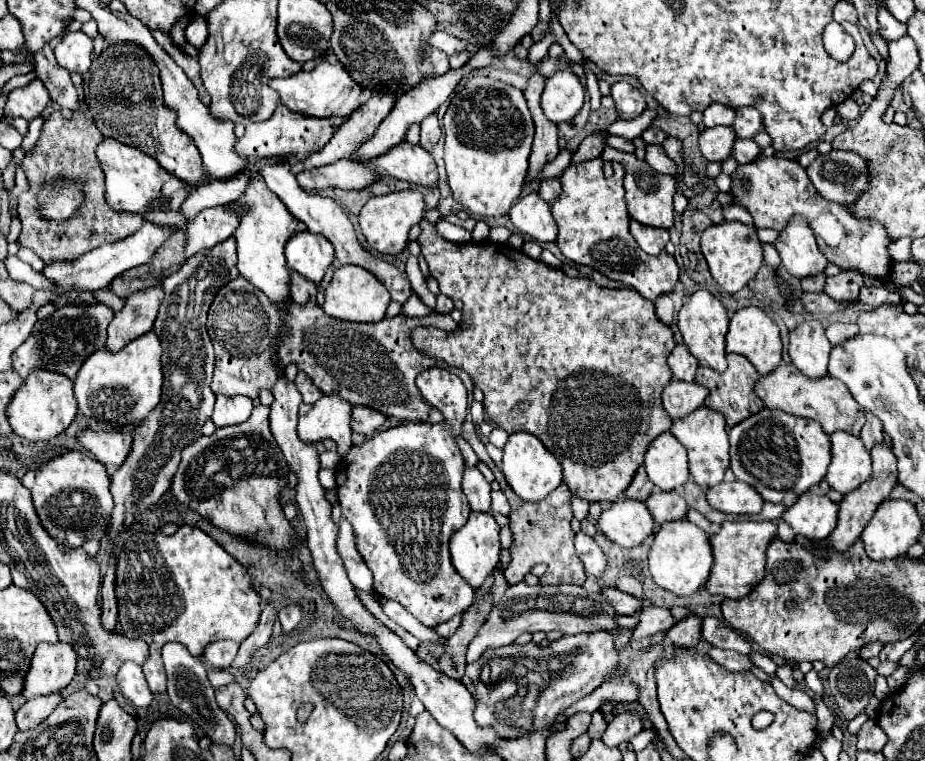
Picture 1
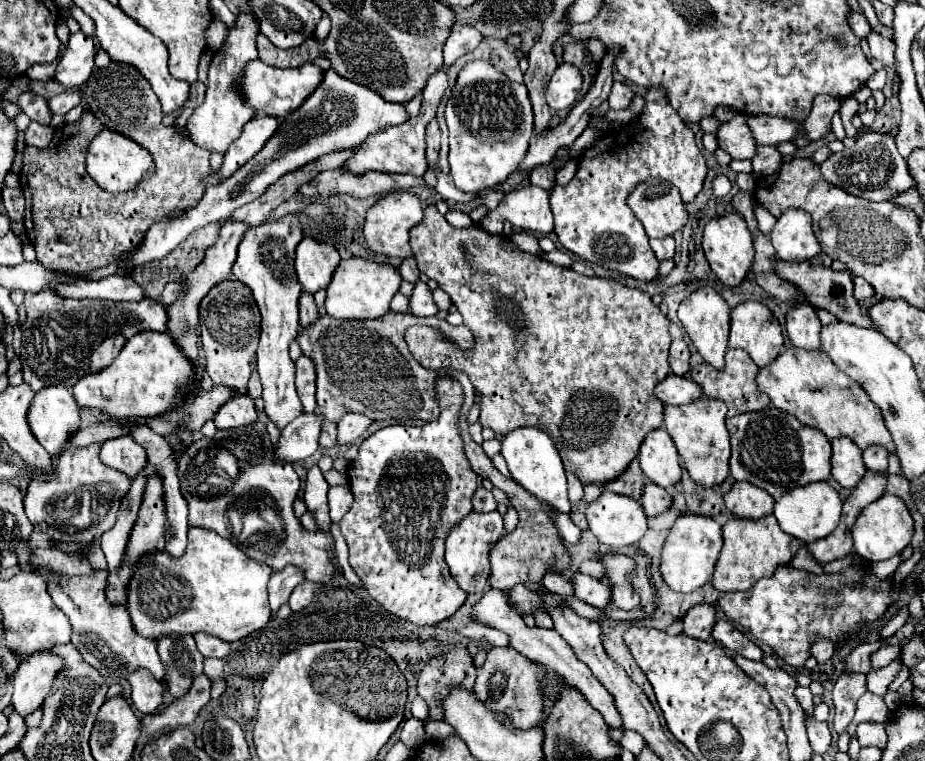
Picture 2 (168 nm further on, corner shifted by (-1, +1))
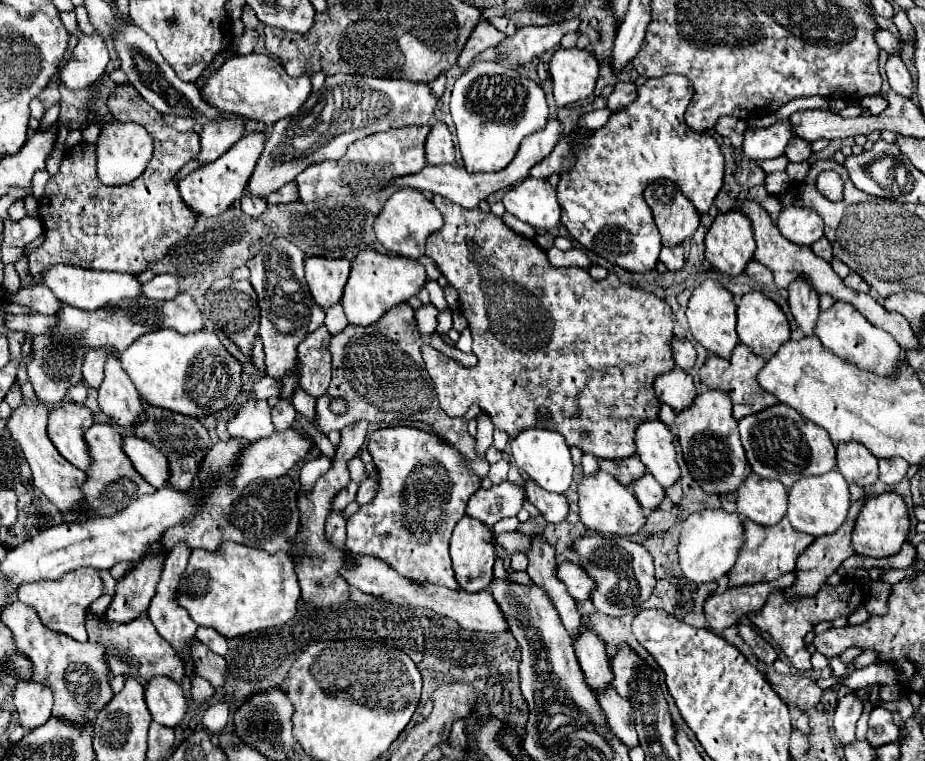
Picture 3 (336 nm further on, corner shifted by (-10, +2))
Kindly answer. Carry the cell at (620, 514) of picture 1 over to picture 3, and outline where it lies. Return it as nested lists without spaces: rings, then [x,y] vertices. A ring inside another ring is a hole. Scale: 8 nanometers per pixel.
[[[597,469],[591,475],[583,475],[577,487],[579,495],[579,521],[593,531],[607,533],[607,535],[633,535],[645,525],[645,515],[633,497],[633,493],[621,485],[613,475]]]

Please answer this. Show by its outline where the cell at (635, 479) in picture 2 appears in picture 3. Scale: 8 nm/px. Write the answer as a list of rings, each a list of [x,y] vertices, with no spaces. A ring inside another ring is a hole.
[[[637,455],[625,459],[597,459],[597,463],[603,471],[615,475],[615,479],[619,479],[619,483],[623,485],[629,485],[631,479],[637,479],[645,473],[645,467]]]

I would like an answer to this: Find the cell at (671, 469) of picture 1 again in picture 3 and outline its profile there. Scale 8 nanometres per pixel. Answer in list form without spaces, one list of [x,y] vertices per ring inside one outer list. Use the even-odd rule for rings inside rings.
[[[645,421],[635,431],[635,445],[641,463],[659,485],[671,487],[679,479],[677,451],[669,427],[661,421]]]

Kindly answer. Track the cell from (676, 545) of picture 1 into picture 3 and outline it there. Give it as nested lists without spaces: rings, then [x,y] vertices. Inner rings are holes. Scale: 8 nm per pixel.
[[[705,509],[699,513],[691,513],[683,521],[683,529],[681,529],[679,565],[685,577],[695,583],[715,581],[731,571],[743,547],[743,541],[745,541],[743,517],[739,513],[727,513],[723,509]]]

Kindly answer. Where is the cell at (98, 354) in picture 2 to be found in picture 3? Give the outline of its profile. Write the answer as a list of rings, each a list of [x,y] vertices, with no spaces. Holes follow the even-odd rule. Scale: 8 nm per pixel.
[[[97,347],[97,349],[87,351],[85,361],[83,361],[83,377],[89,387],[97,389],[103,383],[103,363],[109,353],[113,353],[113,351],[105,349],[105,347]]]

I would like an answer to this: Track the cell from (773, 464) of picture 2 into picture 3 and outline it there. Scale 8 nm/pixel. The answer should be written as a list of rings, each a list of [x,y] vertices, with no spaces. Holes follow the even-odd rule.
[[[783,403],[743,417],[739,421],[739,433],[753,473],[757,473],[763,479],[777,479],[787,489],[801,477],[823,475],[835,469],[837,465],[835,445],[829,439],[827,431],[823,431],[811,421],[805,421],[795,409]]]

